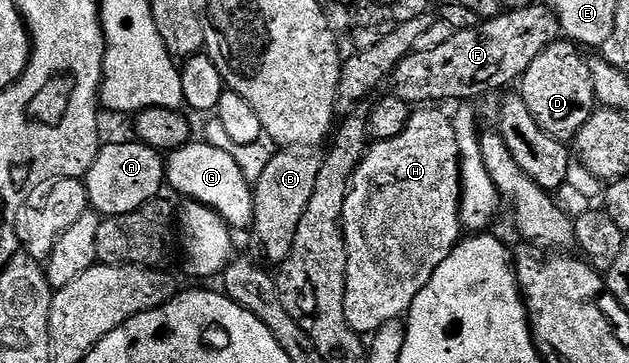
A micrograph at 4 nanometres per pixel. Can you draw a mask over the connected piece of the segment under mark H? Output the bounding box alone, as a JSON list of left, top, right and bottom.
[342,109,461,337]

